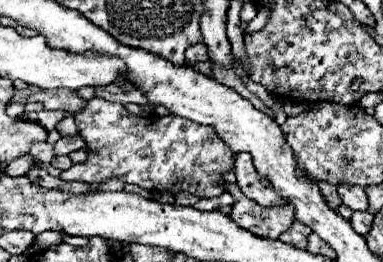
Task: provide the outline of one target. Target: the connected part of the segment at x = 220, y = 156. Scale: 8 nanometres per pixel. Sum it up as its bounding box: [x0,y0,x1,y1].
[60,98,234,198]

